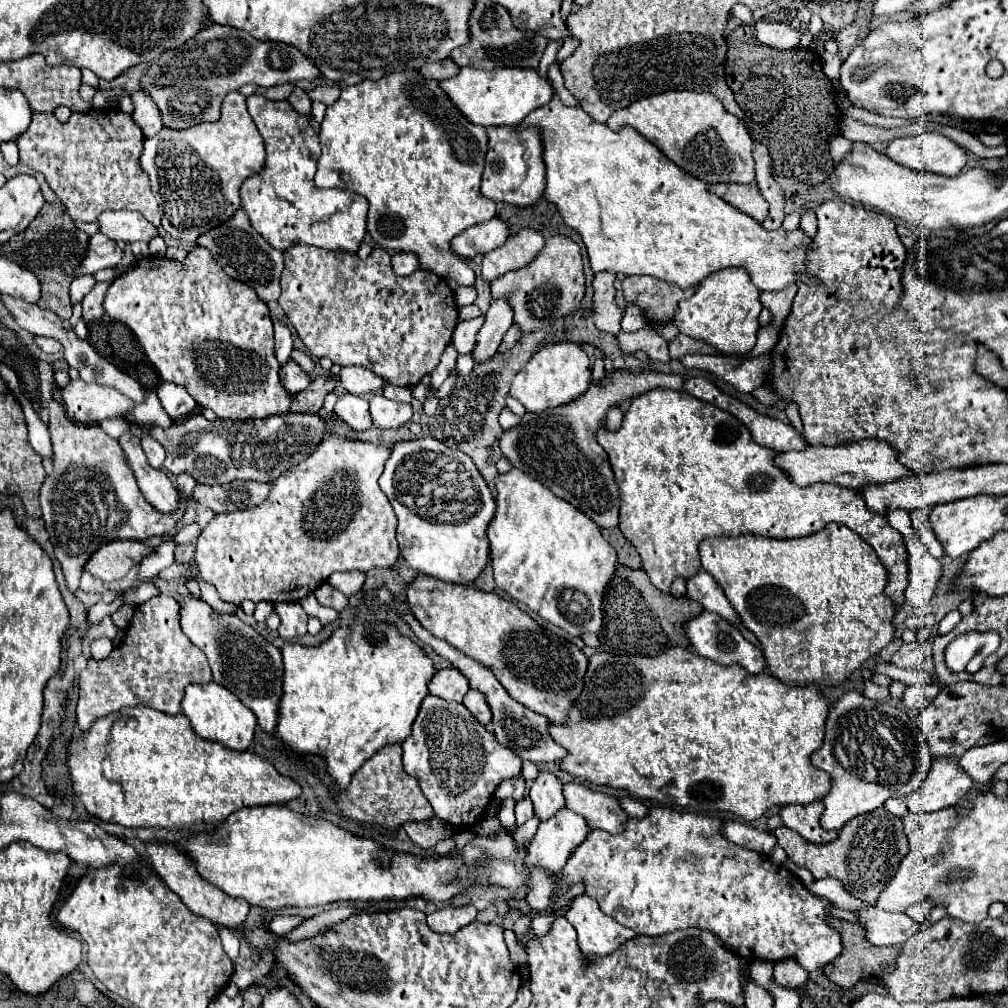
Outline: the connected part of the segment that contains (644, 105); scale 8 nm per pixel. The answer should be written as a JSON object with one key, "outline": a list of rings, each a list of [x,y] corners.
{"outline":[[[668,91],[652,95],[632,103],[626,109],[612,113],[606,125],[612,131],[620,131],[626,125],[634,127],[682,171],[706,183],[754,181],[754,157],[750,133],[746,125],[736,115],[728,113],[716,97],[710,97],[710,93]]]}

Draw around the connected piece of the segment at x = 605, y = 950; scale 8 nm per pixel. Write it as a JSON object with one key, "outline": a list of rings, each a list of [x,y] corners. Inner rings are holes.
{"outline":[[[578,895],[574,899],[572,909],[566,913],[566,919],[576,929],[578,947],[586,959],[610,955],[620,945],[636,937],[636,931],[604,915],[598,903],[588,895]]]}

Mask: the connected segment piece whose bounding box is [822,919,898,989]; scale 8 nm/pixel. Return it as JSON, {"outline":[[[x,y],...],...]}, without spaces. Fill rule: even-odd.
{"outline":[[[832,919],[828,923],[834,925],[834,929],[842,937],[842,955],[838,955],[834,961],[830,961],[828,965],[822,967],[824,975],[828,977],[828,981],[838,985],[840,989],[852,989],[862,979],[876,979],[876,977],[880,977],[884,973],[892,973],[894,971],[896,957],[898,957],[898,947],[874,947],[874,945],[870,945],[862,937],[862,933],[858,933],[858,929],[854,929],[852,921]]]}

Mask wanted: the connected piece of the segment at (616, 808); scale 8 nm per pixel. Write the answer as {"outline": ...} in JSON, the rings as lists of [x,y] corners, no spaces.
{"outline":[[[582,783],[564,785],[566,807],[578,815],[584,815],[590,829],[604,829],[608,833],[622,833],[624,823],[630,819],[620,807],[616,797],[588,789]]]}

